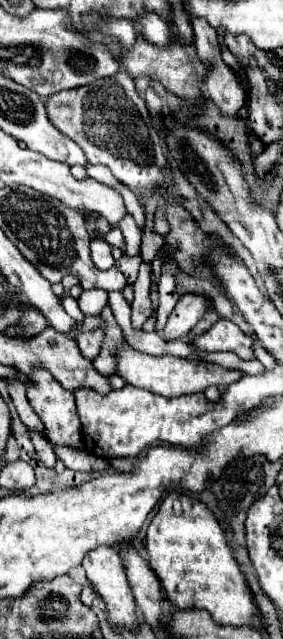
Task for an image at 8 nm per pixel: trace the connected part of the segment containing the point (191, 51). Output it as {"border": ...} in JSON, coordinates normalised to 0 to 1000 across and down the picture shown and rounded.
{"border":[[[488,64],[473,70],[473,77],[459,80],[438,80],[431,83],[431,102],[452,108],[452,114],[466,121],[495,121],[495,117],[516,117],[516,121],[537,121],[551,127],[572,127],[587,139],[601,139],[608,146],[622,146],[629,152],[657,152],[657,155],[700,155],[707,152],[707,130],[714,130],[714,121],[728,114],[728,105],[721,99],[700,92],[693,86],[693,77],[686,74],[643,74],[629,70],[629,64],[615,64],[601,70],[601,77],[565,77],[565,74],[544,74],[530,70],[523,64]]]}

